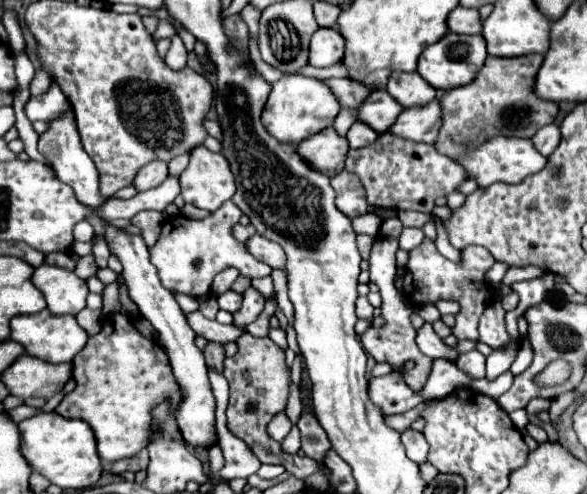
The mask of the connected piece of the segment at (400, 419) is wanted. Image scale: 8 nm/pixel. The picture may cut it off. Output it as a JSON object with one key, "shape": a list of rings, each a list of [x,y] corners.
{"shape":[[[421,402],[419,406],[415,406],[413,410],[409,410],[409,412],[405,412],[405,414],[395,414],[395,416],[385,416],[385,420],[387,420],[387,426],[391,426],[393,430],[397,430],[397,432],[403,432],[403,430],[407,430],[417,418],[419,418],[419,414],[421,414],[421,410],[423,408],[427,408],[427,404],[425,402]]]}

